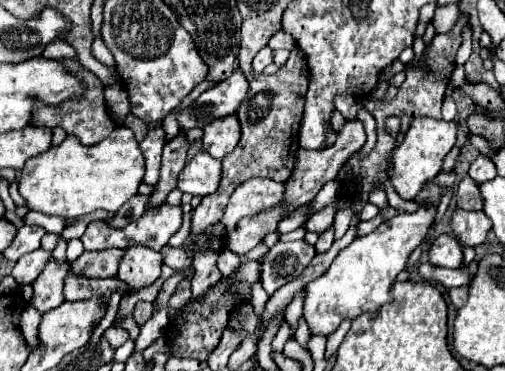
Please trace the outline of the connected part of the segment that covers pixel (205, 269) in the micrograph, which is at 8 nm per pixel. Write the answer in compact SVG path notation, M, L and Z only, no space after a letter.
M212 249L204 253L196 253L196 259L192 261L196 273L192 277L192 299L190 301L200 301L220 281L222 275L216 267L216 259L218 255Z

